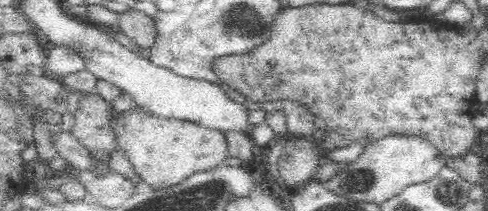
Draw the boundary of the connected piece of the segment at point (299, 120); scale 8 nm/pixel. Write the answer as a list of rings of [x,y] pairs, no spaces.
[[[234,96],[236,100],[246,102],[246,106],[250,106],[250,110],[284,110],[287,119],[288,135],[310,135],[312,136],[316,126],[314,125],[314,114],[308,104],[300,102],[295,98],[274,98],[272,100],[252,100],[250,98],[242,98],[242,96]]]

